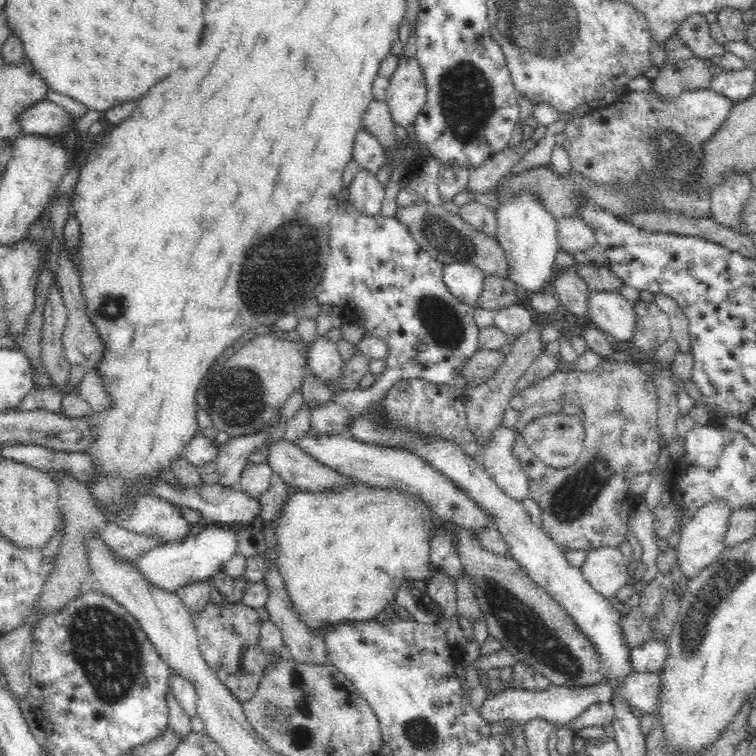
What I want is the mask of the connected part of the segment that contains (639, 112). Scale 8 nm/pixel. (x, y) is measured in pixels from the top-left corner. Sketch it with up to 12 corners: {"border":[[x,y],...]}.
{"border":[[653,80],[566,123],[574,172],[635,211],[706,217],[734,102]]}

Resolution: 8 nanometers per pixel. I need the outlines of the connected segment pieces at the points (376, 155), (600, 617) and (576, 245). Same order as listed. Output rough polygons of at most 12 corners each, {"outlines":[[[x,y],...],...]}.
{"outlines":[[[367,128],[356,130],[353,158],[357,167],[376,174],[385,150]],[[450,442],[413,454],[497,522],[530,578],[589,635],[614,683],[631,672],[622,616],[474,458]],[[576,216],[556,220],[559,249],[574,254],[595,244]]]}

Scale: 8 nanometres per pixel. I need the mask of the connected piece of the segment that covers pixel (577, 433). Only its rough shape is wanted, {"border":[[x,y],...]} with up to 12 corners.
{"border":[[574,413],[546,415],[523,430],[526,447],[548,467],[566,468],[583,450]]}

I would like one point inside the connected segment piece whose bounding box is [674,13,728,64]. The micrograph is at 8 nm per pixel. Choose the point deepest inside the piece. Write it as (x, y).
(694, 31)

